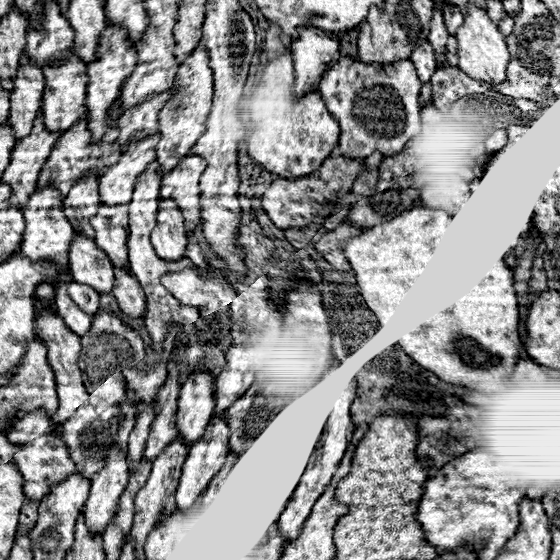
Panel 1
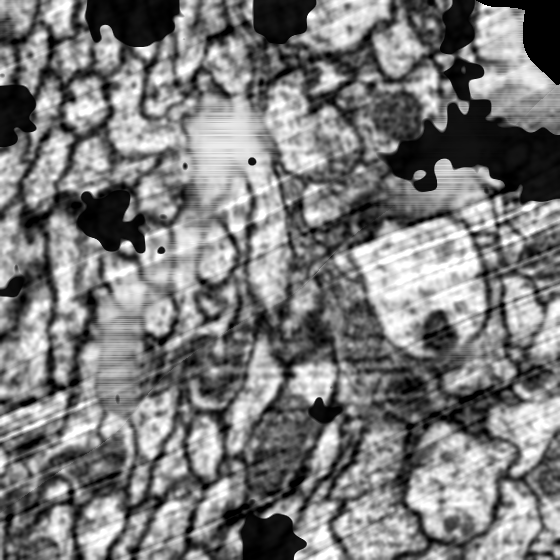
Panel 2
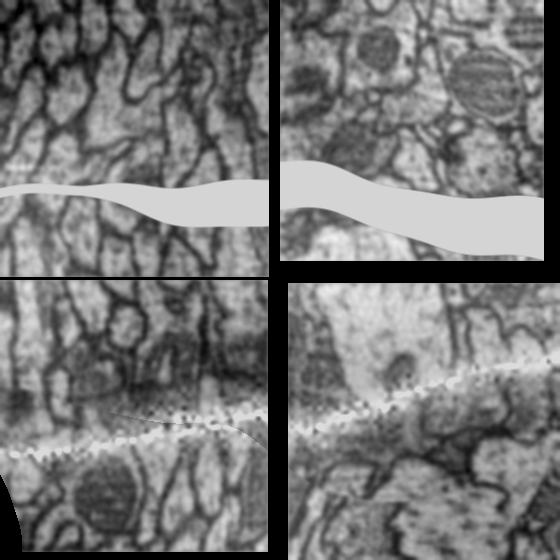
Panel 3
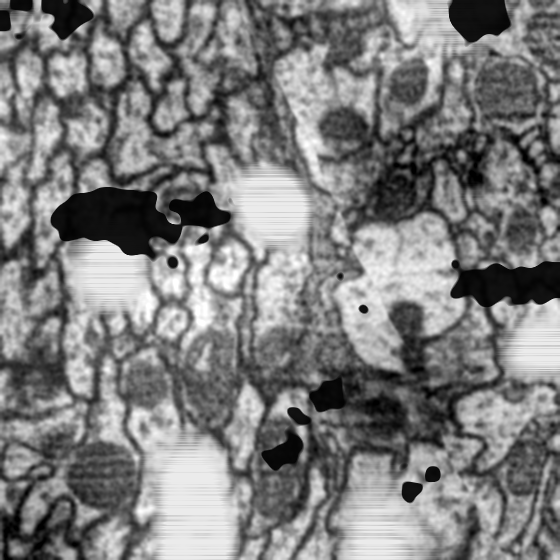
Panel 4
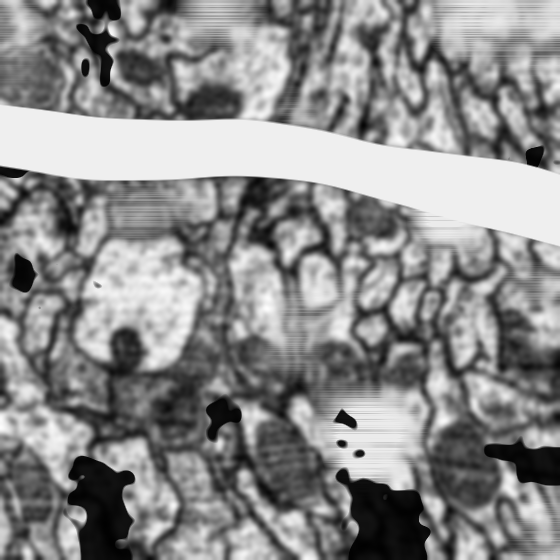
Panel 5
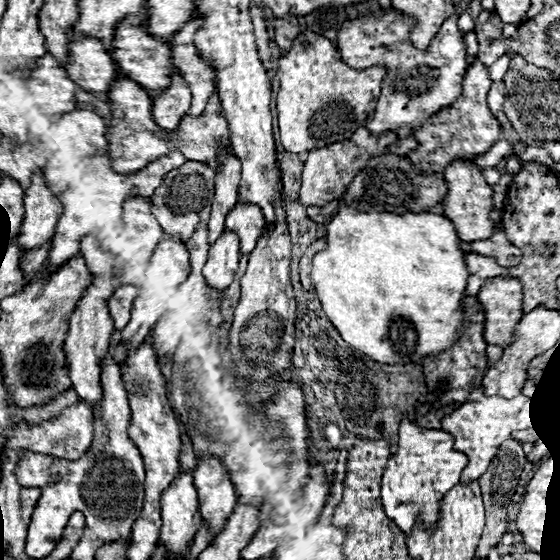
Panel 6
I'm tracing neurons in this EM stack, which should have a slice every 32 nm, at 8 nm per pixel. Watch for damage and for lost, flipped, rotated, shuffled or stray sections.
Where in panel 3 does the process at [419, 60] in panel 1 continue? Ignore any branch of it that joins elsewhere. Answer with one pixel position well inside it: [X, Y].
[423, 6]

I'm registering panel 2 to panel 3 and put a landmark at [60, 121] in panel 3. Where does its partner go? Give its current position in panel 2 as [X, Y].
[80, 133]

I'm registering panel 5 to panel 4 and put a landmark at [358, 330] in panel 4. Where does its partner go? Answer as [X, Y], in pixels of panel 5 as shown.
[176, 332]

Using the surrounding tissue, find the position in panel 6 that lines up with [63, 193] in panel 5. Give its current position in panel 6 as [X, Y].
[512, 168]

